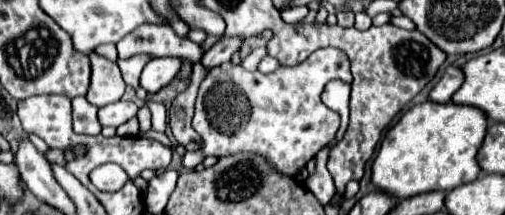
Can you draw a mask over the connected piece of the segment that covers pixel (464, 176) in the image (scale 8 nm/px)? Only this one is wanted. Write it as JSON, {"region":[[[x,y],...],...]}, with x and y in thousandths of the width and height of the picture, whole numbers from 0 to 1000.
{"region":[[[830,479],[802,516],[766,609],[735,777],[735,851],[743,879],[782,926],[806,926],[850,888],[893,888],[929,851],[952,805],[941,721],[960,609],[964,544],[952,507],[901,479]]]}

